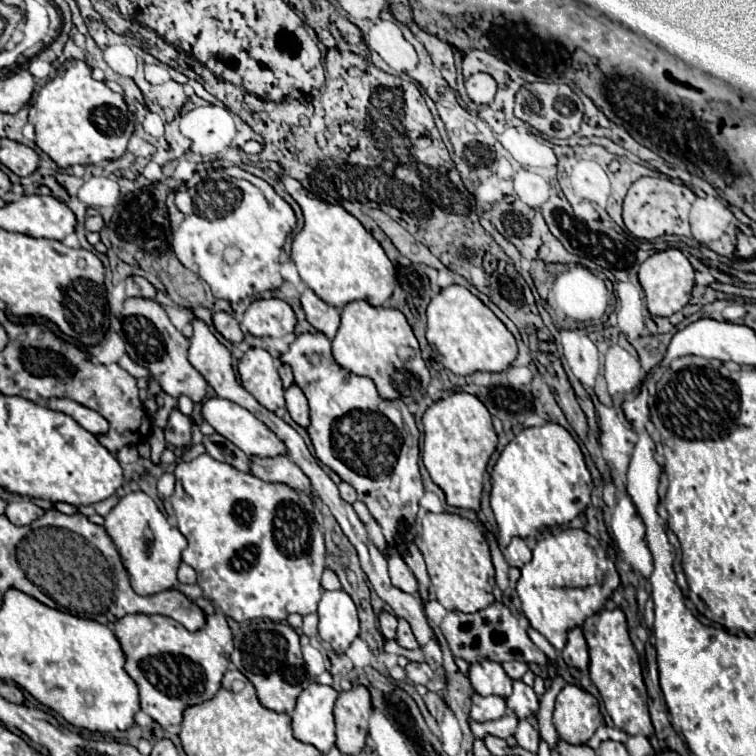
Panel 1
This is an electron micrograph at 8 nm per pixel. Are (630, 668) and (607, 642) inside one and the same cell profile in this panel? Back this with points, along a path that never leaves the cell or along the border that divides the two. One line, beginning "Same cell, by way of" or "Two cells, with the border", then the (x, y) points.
Same cell, by way of (619, 654)

